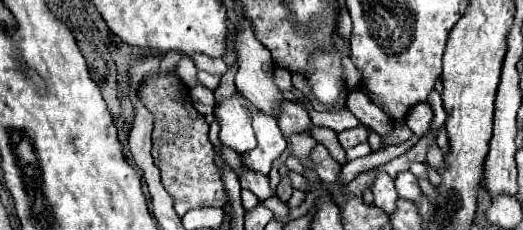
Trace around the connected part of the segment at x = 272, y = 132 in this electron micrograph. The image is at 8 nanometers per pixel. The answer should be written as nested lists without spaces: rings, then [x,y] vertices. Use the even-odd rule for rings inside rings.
[[[254,109],[252,125],[254,125],[258,145],[252,151],[248,151],[246,155],[242,155],[242,163],[246,167],[250,167],[252,171],[268,175],[272,161],[278,159],[278,155],[286,149],[286,139],[282,137],[282,131],[280,131],[276,119],[268,113]]]

